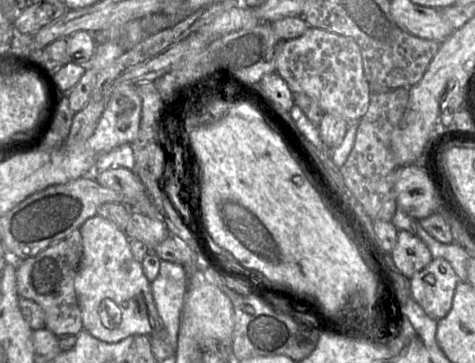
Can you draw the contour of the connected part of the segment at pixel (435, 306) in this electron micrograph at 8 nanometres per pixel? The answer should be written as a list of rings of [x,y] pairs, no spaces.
[[[433,258],[432,261],[410,279],[412,298],[430,317],[445,317],[453,304],[459,278],[449,261]]]

